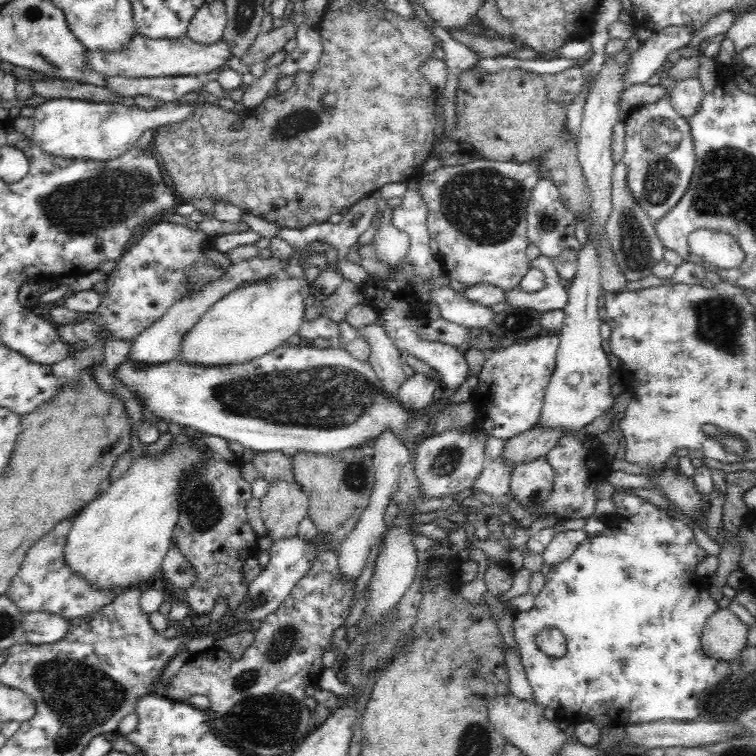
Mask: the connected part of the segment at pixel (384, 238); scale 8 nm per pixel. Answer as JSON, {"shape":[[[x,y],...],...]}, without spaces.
{"shape":[[[387,205],[382,206],[384,218],[378,229],[374,240],[371,242],[372,249],[376,251],[376,258],[395,267],[408,252],[411,245],[409,235],[394,229],[390,225],[392,220],[393,208]]]}

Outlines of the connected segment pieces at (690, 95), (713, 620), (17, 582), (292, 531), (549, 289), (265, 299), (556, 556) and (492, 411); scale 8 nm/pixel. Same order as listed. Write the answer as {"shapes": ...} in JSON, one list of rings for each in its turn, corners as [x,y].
{"shapes":[[[[695,78],[673,83],[670,94],[671,104],[683,118],[690,119],[697,114],[705,98],[702,86]]],[[[728,608],[718,610],[707,621],[700,638],[700,649],[708,658],[729,662],[747,647],[749,628]]],[[[72,518],[58,522],[58,526],[44,535],[40,542],[36,542],[24,558],[18,575],[5,595],[10,598],[18,609],[24,614],[28,612],[50,612],[63,618],[73,619],[84,617],[94,610],[104,608],[113,602],[117,594],[100,593],[94,586],[88,586],[78,575],[74,575],[70,568],[66,567],[63,559],[63,546],[65,545]]],[[[272,481],[261,498],[261,515],[266,534],[274,539],[297,534],[300,521],[308,514],[308,495],[296,481]]],[[[540,255],[534,260],[534,267],[542,269],[545,276],[544,284],[536,292],[524,292],[520,287],[506,291],[506,301],[512,307],[524,306],[536,308],[540,312],[552,312],[552,310],[563,310],[567,304],[567,285],[563,282],[547,256]]],[[[305,278],[275,280],[271,282],[254,283],[249,286],[235,288],[230,294],[213,304],[196,324],[184,334],[180,343],[177,358],[188,365],[198,367],[220,367],[252,362],[272,350],[285,344],[285,340],[296,334],[302,319],[304,307],[302,300],[310,295],[311,283]]],[[[585,529],[562,530],[542,551],[544,563],[546,566],[554,567],[565,562],[588,537]]],[[[553,335],[507,344],[508,348],[494,351],[477,375],[483,386],[472,399],[476,409],[472,426],[484,429],[492,438],[504,441],[532,429],[541,413],[558,345],[559,337]]]]}

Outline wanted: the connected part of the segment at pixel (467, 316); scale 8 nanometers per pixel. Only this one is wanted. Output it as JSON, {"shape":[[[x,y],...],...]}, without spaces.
{"shape":[[[449,286],[436,289],[431,298],[439,305],[444,320],[469,328],[488,328],[496,312],[492,307],[484,306],[468,299],[464,294],[454,291]]]}

